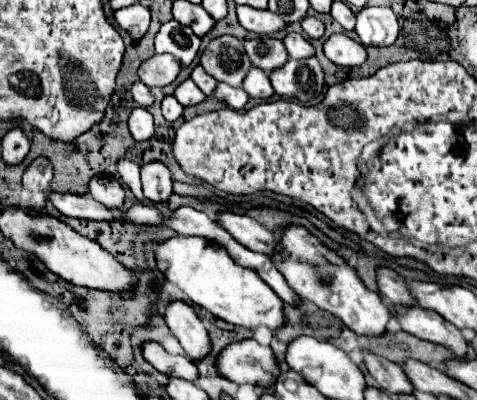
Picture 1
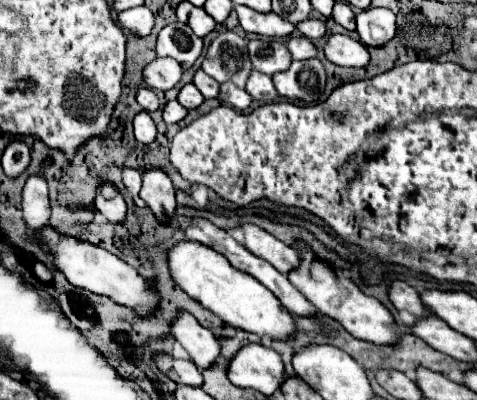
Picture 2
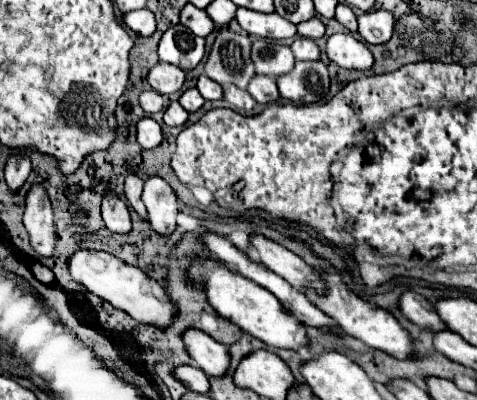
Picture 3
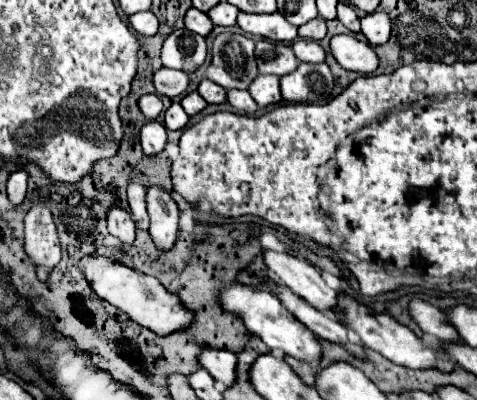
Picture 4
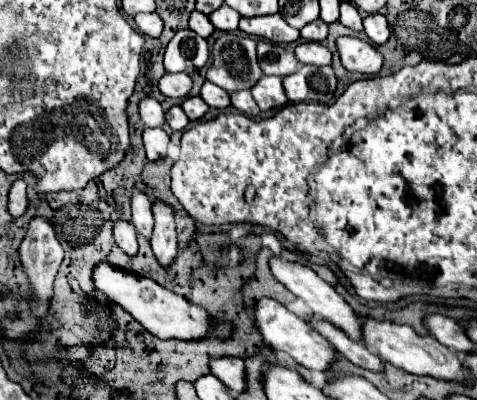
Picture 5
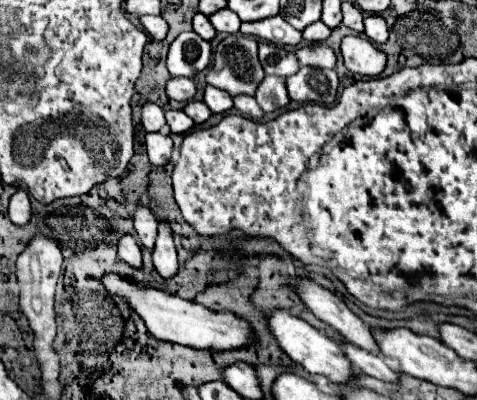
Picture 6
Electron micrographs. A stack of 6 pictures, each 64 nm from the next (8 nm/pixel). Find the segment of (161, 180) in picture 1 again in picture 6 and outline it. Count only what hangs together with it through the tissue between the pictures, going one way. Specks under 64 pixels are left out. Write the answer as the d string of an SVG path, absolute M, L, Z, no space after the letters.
M168 222L160 224L160 232L158 232L158 238L156 238L156 248L152 252L152 258L154 258L156 272L164 280L176 276L176 272L178 272L178 256L176 256L176 248L174 248L174 240L172 240L172 232L170 232Z

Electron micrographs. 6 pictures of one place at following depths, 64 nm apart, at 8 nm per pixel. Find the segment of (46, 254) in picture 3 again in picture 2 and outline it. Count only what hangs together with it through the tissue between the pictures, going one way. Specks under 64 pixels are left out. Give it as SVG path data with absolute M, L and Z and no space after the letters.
M34 174L26 180L22 210L24 210L24 222L32 232L38 232L50 224L48 184L40 180L40 174Z

